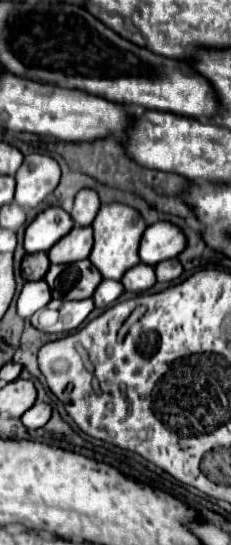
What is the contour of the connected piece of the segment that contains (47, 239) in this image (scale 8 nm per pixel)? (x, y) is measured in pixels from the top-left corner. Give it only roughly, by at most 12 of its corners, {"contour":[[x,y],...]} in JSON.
{"contour":[[62,207],[44,209],[28,227],[24,249],[48,251],[74,221]]}

